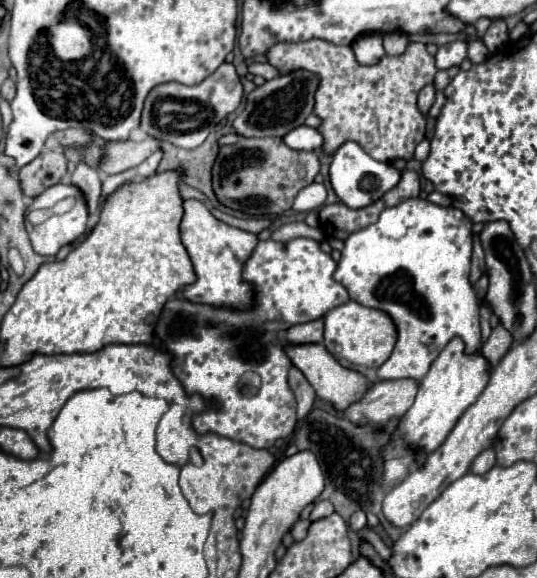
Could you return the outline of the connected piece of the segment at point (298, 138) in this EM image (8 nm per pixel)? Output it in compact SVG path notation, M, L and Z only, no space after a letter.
M302 125L302 127L292 129L284 137L284 143L292 149L298 149L298 151L314 151L314 149L320 149L324 145L324 137L318 129Z

